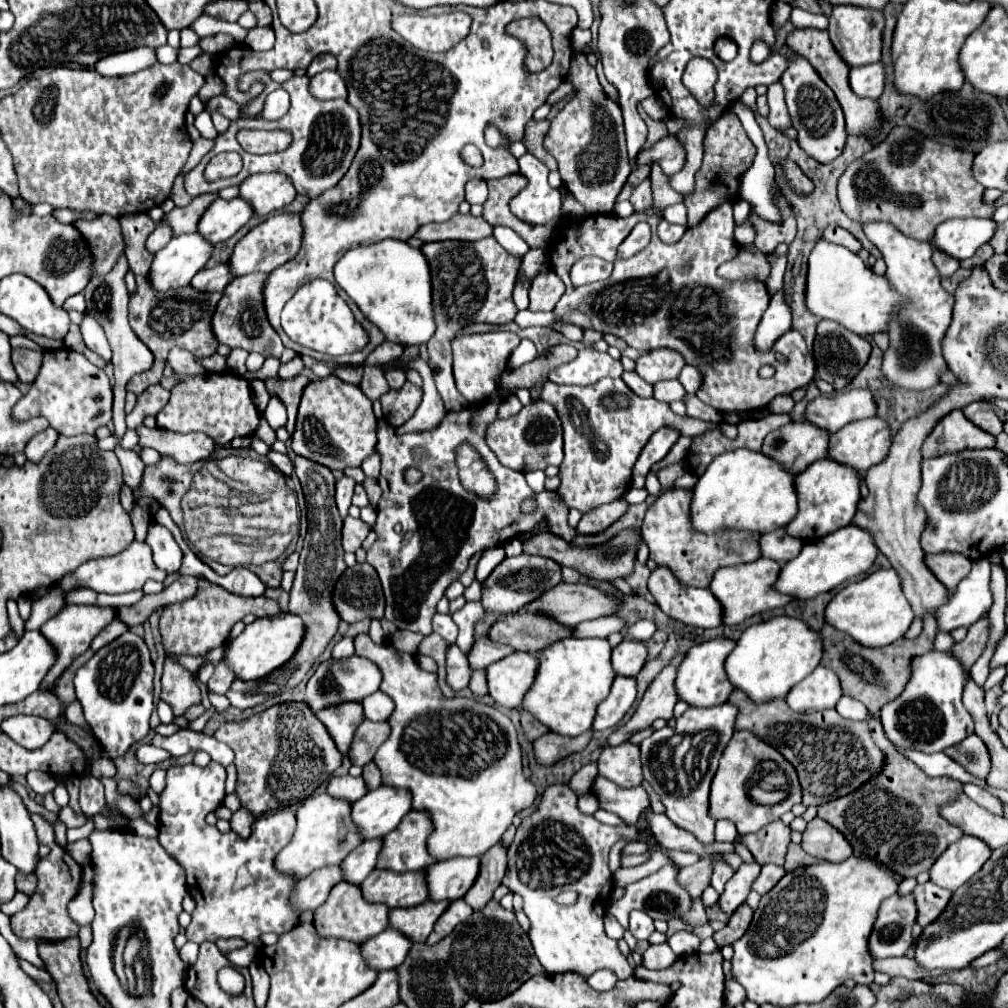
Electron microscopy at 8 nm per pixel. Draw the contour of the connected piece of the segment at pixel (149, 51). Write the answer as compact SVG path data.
M142 46L126 52L116 52L110 54L108 58L100 60L100 74L104 76L124 76L124 74L134 74L136 70L144 70L156 62L154 48Z

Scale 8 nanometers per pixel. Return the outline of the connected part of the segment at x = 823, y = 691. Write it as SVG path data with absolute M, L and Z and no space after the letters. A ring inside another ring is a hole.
M818 666L804 682L798 682L786 696L786 702L796 712L816 712L834 708L842 696L842 688L838 682L838 676Z

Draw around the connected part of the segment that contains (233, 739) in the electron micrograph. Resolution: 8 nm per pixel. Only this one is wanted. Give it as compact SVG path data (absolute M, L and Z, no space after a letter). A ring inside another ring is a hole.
M304 702L276 704L248 720L226 722L214 732L214 738L226 742L234 750L234 764L238 768L236 794L254 818L270 810L298 806L320 784L330 780L332 772L342 762L342 754L328 730Z

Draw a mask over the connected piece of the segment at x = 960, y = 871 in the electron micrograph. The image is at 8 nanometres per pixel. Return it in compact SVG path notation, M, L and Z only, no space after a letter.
M962 836L934 862L930 868L930 880L940 888L956 892L984 866L984 862L990 858L990 852L992 850L982 840L974 836Z

